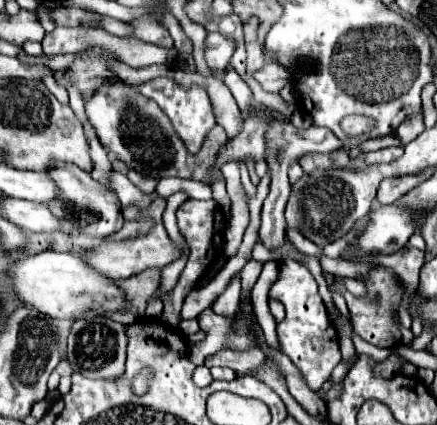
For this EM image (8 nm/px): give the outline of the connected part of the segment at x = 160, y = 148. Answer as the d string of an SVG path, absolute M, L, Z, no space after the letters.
M110 80L106 88L98 88L98 92L92 92L86 100L86 116L94 126L102 146L118 160L126 162L130 168L146 176L152 178L178 176L208 185L223 178L221 172L212 170L216 160L214 154L216 148L220 148L220 144L228 140L222 126L214 126L210 130L210 136L206 136L202 148L194 156L190 156L182 140L178 140L178 134L174 132L174 126L170 124L170 118L162 112L162 108L158 108L154 100L142 96L134 86L126 82Z

